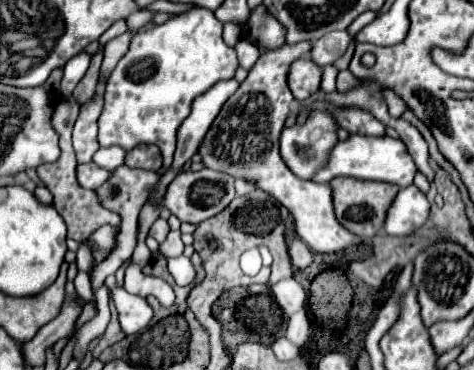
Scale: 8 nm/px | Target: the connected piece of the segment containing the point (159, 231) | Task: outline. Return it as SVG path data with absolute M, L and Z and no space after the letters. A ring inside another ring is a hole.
M161 217L153 223L153 227L151 227L151 231L149 231L149 235L153 235L153 237L157 239L157 243L163 243L165 237L167 237L167 233L169 233L169 225L167 225L167 221L161 219Z

